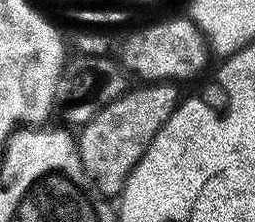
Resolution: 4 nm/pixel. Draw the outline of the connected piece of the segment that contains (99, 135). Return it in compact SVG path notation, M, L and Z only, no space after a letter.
M147 81L139 86L143 87L132 86L112 103L104 103L90 121L82 124L80 131L83 132L78 132L83 172L100 196L118 197L123 194L123 186L127 184L131 170L139 164L159 130L167 124L181 102L181 94L174 82Z

